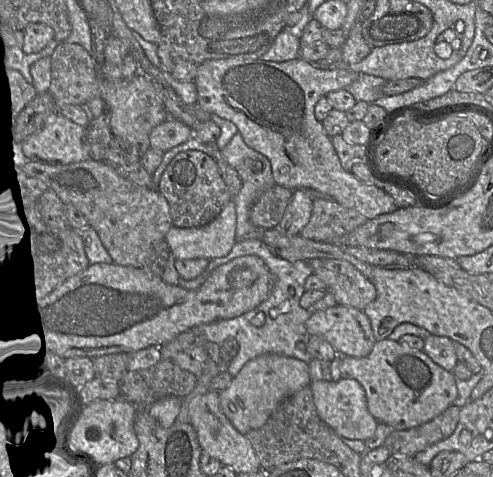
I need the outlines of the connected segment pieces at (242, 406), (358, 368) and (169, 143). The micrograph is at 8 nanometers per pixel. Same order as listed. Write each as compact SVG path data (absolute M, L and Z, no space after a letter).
M267 353L246 363L230 385L219 392L220 408L243 435L261 428L289 396L311 383L309 365L294 357Z
M389 338L376 341L372 351L365 357L351 357L351 356L340 356L341 365L340 369L347 377L357 380L363 387L366 394L367 408L370 414L377 419L378 423L384 423L390 426L393 430L406 430L423 423L426 423L453 405L454 401L458 397L458 390L456 386L456 377L453 372L449 372L443 369L441 366L436 364L423 350L415 350L408 346L401 345L398 341L391 340Z
M167 118L157 125L150 133L150 148L163 152L185 143L188 139L196 138L191 127L179 120Z

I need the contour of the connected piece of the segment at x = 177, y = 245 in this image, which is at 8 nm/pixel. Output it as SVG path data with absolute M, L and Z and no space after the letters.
M230 200L210 223L195 228L174 225L166 234L174 259L214 259L226 256L236 243L236 206Z

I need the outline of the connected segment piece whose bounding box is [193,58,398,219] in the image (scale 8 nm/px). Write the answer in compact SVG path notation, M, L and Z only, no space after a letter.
M300 58L284 62L238 59L206 60L197 69L194 83L197 88L197 103L210 115L217 115L236 125L245 144L264 155L271 164L272 175L277 185L285 188L315 189L327 194L338 204L356 210L367 219L398 209L393 198L384 190L366 184L345 170L325 132L322 122L315 117L315 105L329 92L346 89L359 73L348 67L320 68Z

